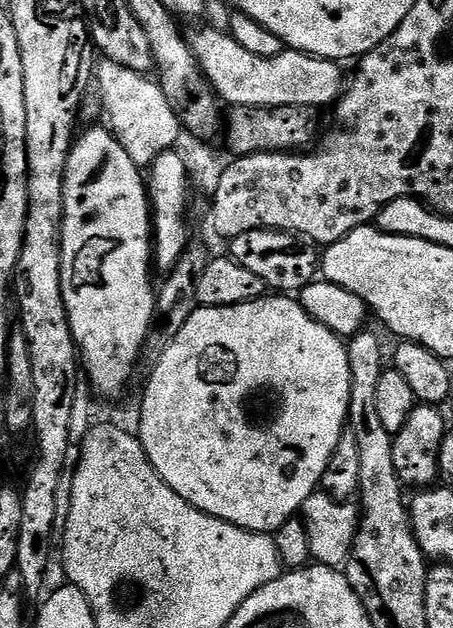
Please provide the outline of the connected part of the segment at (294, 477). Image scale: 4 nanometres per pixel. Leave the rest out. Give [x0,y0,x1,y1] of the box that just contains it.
[138,294,352,534]

